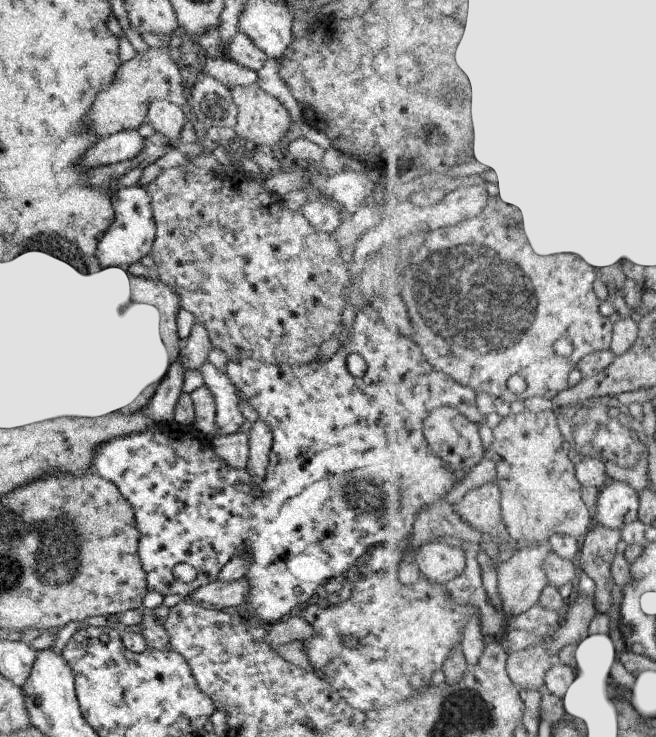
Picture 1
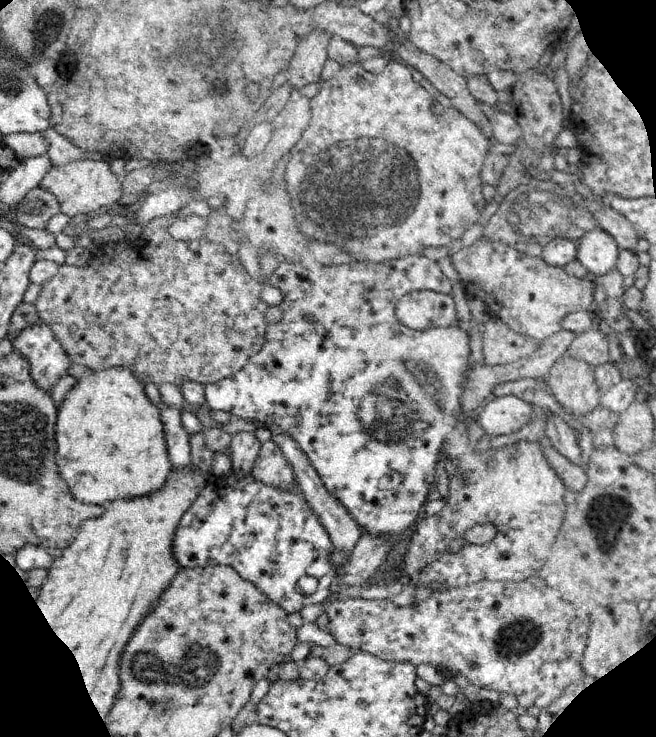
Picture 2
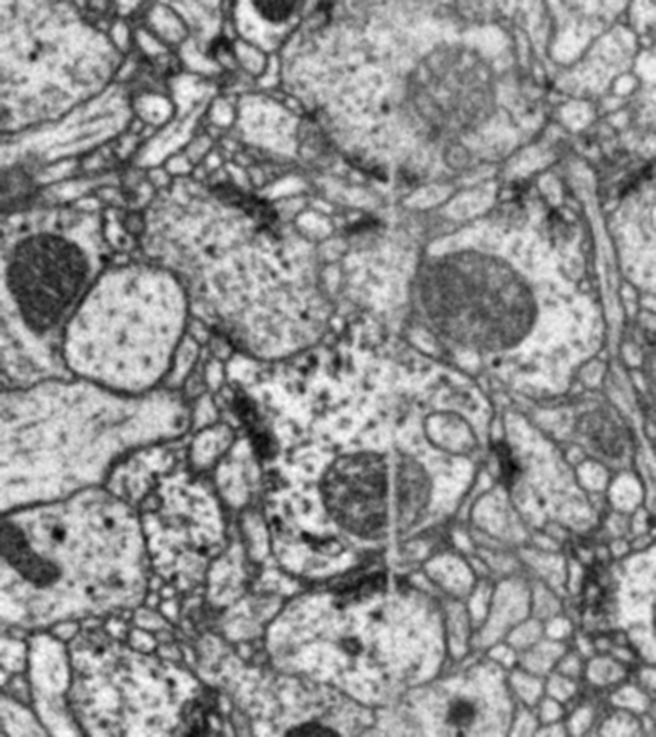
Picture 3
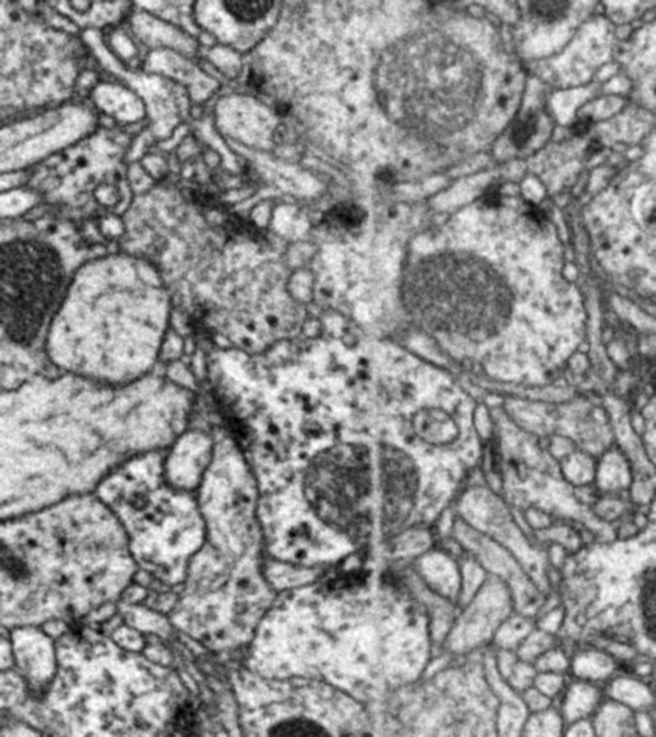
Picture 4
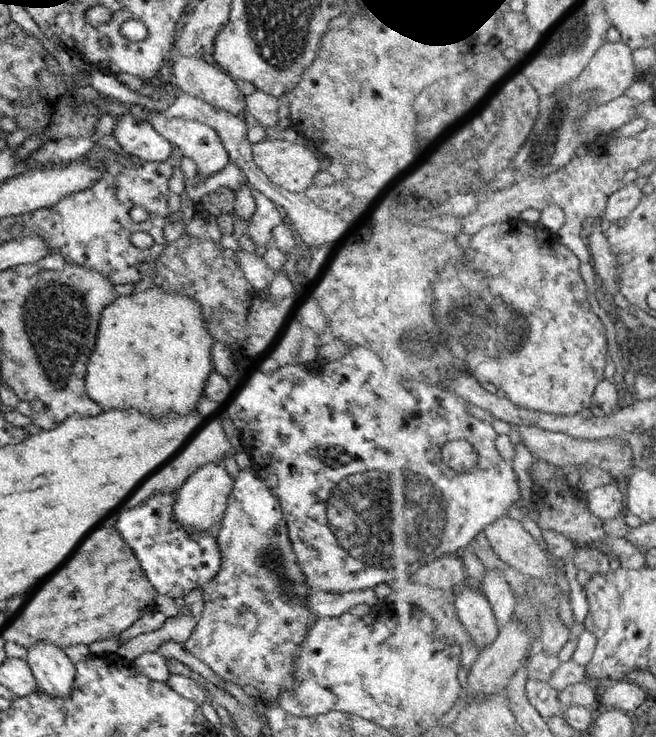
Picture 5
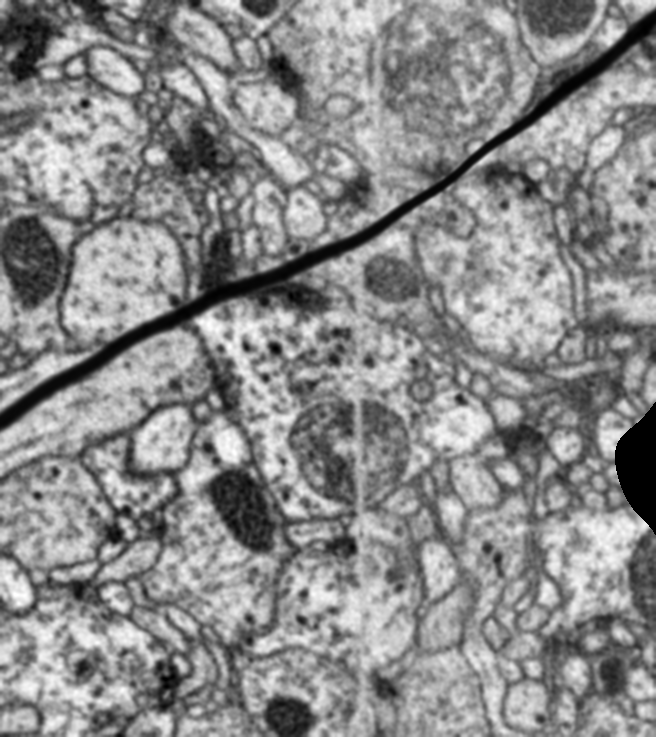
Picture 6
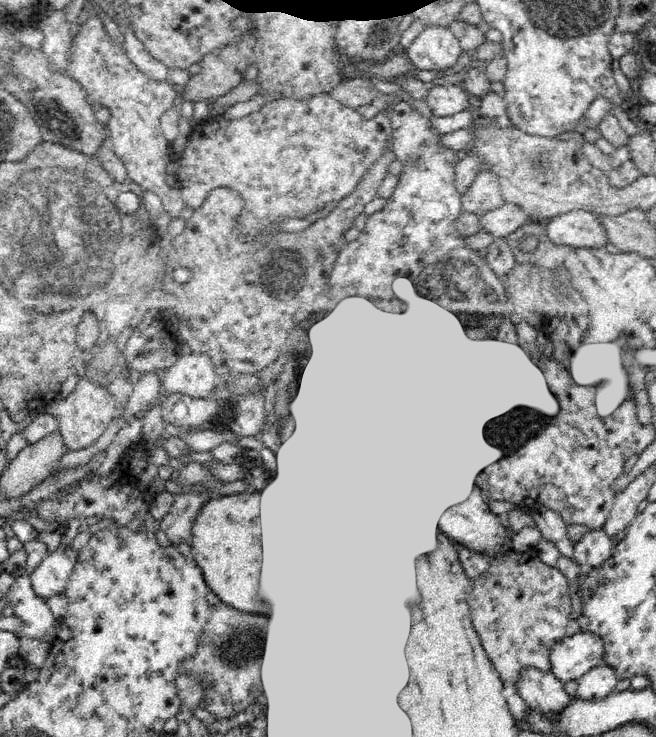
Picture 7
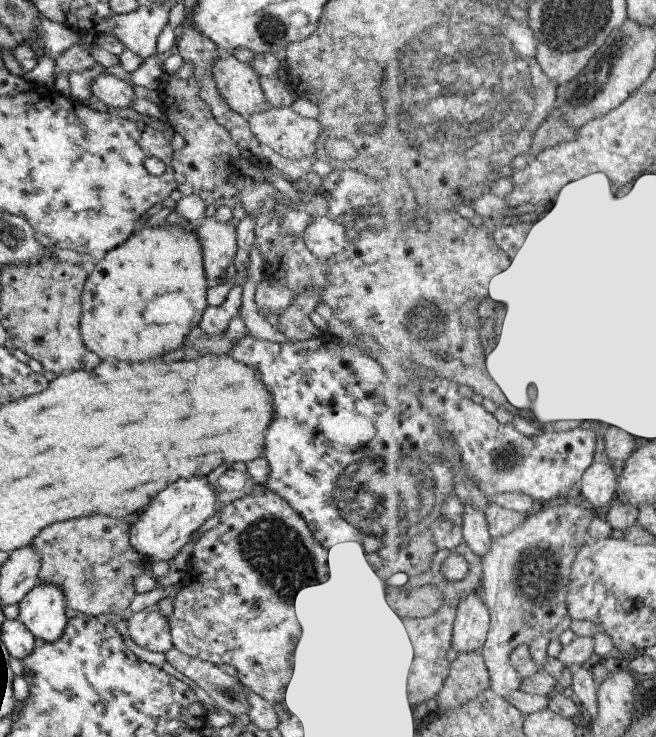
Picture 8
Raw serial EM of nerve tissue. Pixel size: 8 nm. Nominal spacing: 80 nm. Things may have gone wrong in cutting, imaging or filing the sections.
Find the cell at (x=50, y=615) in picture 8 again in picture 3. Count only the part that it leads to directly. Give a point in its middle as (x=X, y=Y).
(x=48, y=677)

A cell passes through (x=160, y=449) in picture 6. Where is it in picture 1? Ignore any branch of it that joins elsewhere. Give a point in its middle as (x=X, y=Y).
(x=228, y=419)

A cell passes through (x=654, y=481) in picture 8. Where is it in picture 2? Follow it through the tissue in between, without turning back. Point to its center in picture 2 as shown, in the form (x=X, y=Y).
(x=598, y=249)

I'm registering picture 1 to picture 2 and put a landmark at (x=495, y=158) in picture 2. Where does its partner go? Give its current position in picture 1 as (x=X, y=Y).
(x=600, y=361)

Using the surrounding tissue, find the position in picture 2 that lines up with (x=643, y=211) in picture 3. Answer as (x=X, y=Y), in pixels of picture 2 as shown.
(x=433, y=15)

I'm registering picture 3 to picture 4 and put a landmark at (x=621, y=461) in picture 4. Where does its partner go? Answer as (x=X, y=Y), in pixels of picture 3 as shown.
(x=638, y=471)

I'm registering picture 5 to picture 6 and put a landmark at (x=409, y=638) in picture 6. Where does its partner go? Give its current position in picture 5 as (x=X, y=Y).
(x=454, y=698)

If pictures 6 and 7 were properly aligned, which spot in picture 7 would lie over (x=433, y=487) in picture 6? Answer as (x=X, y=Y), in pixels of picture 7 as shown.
(x=489, y=233)

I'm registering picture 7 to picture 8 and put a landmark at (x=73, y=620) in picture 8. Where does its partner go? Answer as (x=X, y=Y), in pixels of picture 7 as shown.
(x=577, y=626)

